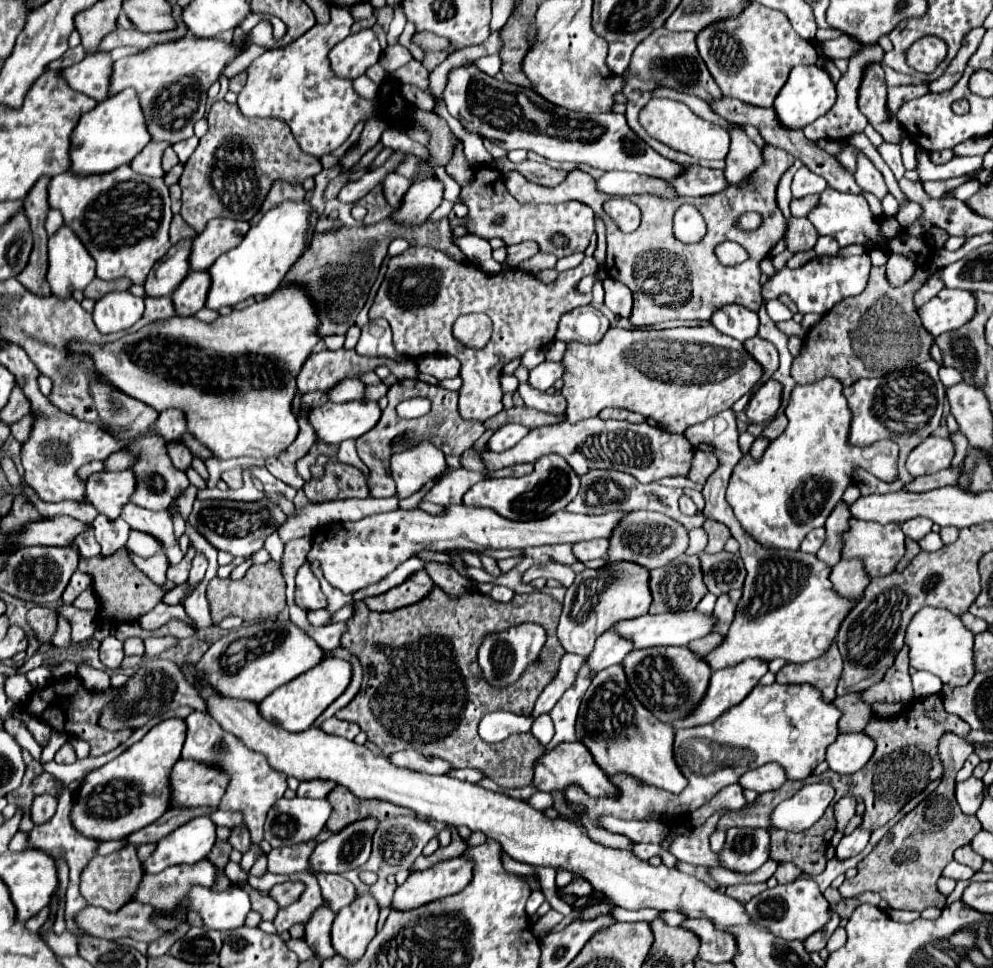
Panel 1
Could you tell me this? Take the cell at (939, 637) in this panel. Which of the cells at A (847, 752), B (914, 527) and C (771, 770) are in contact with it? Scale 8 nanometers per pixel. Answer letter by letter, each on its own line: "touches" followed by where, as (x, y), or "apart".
A: apart
B: apart
C: apart

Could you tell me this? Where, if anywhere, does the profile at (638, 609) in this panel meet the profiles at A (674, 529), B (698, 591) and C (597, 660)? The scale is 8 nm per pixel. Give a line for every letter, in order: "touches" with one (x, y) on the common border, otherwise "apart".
A: touches (630, 561)
B: touches (650, 590)
C: touches (595, 640)

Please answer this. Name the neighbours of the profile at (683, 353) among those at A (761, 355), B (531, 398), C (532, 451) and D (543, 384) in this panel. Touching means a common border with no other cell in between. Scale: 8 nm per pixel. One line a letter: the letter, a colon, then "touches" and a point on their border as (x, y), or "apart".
A: touches (756, 362)
B: touches (566, 403)
C: touches (579, 420)
D: touches (562, 368)

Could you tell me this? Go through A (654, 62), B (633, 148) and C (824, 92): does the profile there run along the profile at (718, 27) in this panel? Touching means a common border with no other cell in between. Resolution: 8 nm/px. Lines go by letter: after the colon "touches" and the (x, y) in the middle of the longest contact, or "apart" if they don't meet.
A: touches (706, 66)
B: apart
C: touches (788, 77)

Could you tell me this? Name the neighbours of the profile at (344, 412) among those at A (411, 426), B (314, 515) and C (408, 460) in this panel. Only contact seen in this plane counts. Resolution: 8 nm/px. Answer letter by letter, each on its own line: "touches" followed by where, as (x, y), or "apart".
A: touches (371, 428)
B: apart
C: apart

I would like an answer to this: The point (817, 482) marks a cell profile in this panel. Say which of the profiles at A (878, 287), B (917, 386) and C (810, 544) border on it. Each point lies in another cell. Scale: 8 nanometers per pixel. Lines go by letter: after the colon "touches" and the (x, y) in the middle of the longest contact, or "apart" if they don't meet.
A: touches (822, 377)
B: touches (868, 445)
C: touches (808, 533)

